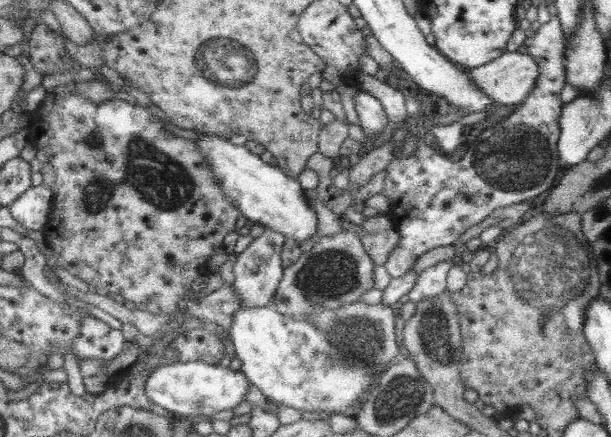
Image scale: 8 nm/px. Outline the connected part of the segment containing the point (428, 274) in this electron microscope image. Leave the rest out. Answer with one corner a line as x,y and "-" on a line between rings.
461,258
448,259
448,262
440,262
428,269
424,269
420,274
419,281
412,287
407,295
409,301
418,303
425,297
436,297
442,295
442,292
447,289
448,271
452,267
456,267
461,261

